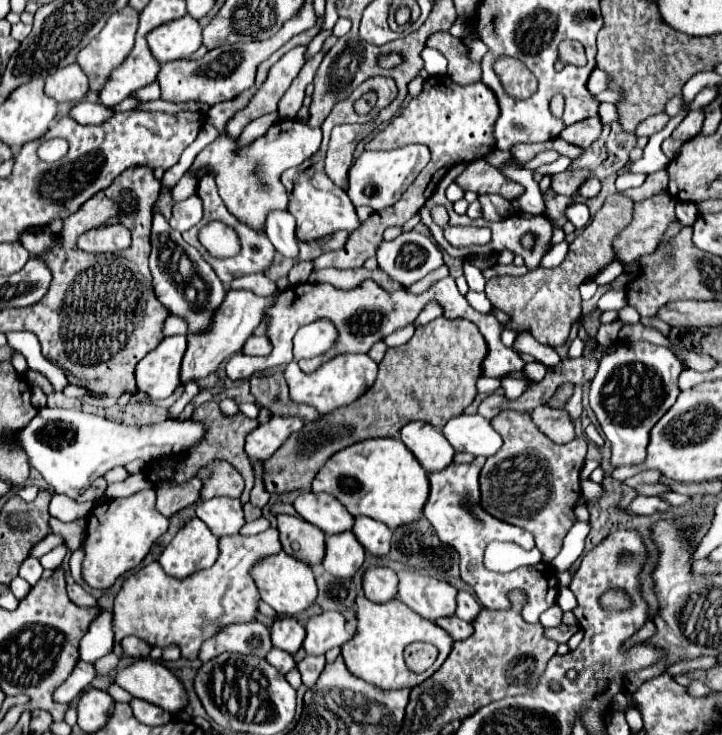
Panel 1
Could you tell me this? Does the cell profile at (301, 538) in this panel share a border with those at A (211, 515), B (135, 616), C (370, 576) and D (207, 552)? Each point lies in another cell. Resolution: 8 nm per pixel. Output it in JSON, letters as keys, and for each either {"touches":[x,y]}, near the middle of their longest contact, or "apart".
{"A":"apart","B":{"touches":[279,539]},"C":"apart","D":"apart"}

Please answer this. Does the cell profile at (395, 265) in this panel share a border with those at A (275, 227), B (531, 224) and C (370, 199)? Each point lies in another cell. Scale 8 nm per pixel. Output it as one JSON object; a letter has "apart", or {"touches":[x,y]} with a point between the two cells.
{"A":"apart","B":{"touches":[435,242]},"C":"apart"}

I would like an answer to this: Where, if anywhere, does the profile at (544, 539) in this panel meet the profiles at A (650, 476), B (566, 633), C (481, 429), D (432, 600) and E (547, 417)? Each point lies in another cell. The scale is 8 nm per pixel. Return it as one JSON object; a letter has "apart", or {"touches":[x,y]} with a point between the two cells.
{"A":"apart","B":"apart","C":{"touches":[499,435]},"D":"apart","E":{"touches":[539,429]}}

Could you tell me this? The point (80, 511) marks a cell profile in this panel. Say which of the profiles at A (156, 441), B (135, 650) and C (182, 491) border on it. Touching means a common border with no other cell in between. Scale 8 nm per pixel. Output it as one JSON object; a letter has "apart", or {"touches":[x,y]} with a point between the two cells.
{"A":{"touches":[65,495]},"B":"apart","C":"apart"}

